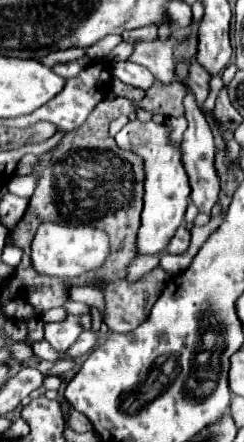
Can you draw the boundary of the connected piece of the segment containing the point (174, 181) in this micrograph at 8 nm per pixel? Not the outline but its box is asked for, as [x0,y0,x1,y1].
[115,121,191,255]

